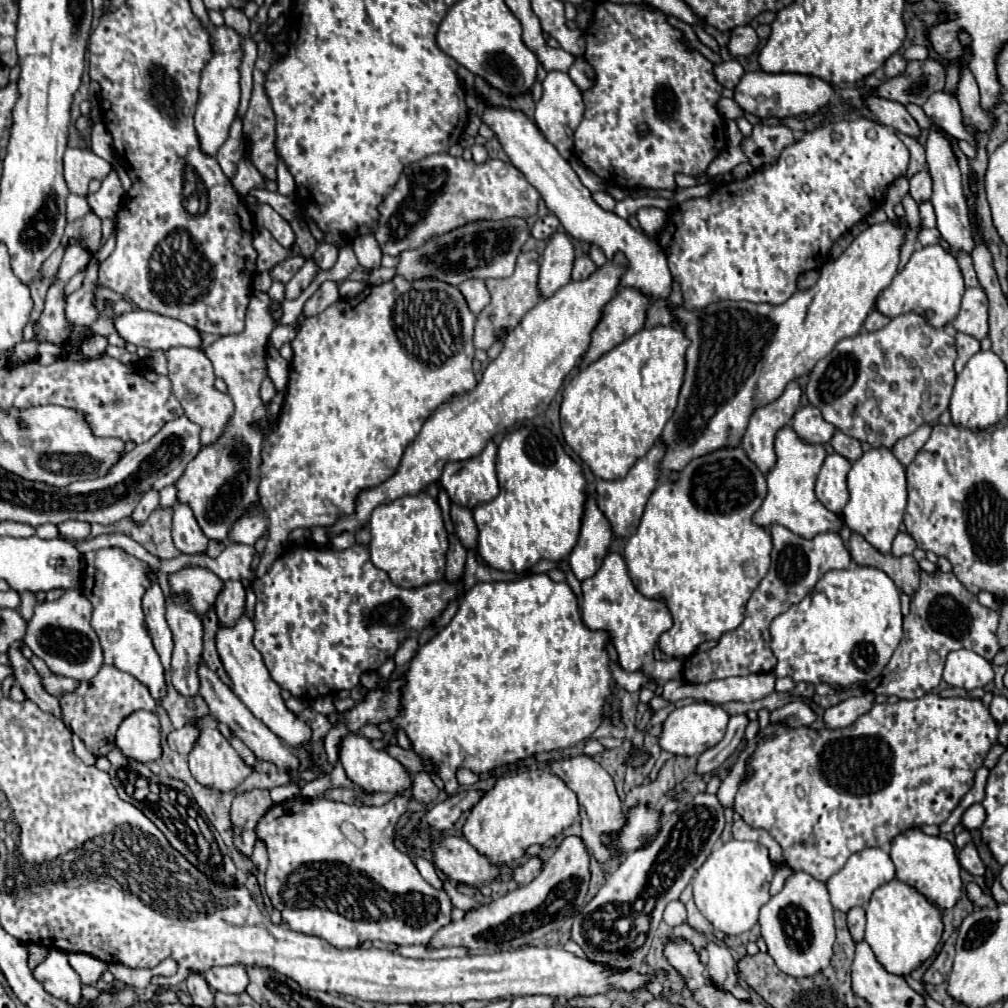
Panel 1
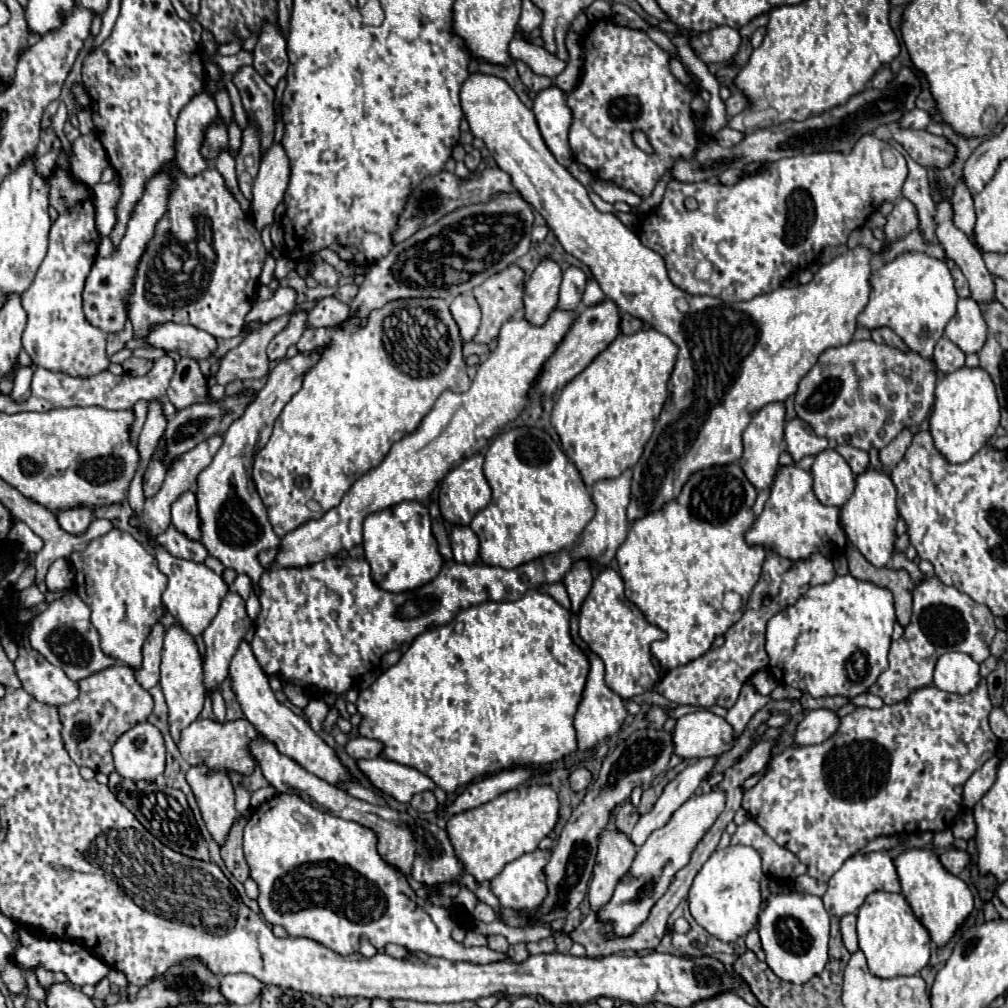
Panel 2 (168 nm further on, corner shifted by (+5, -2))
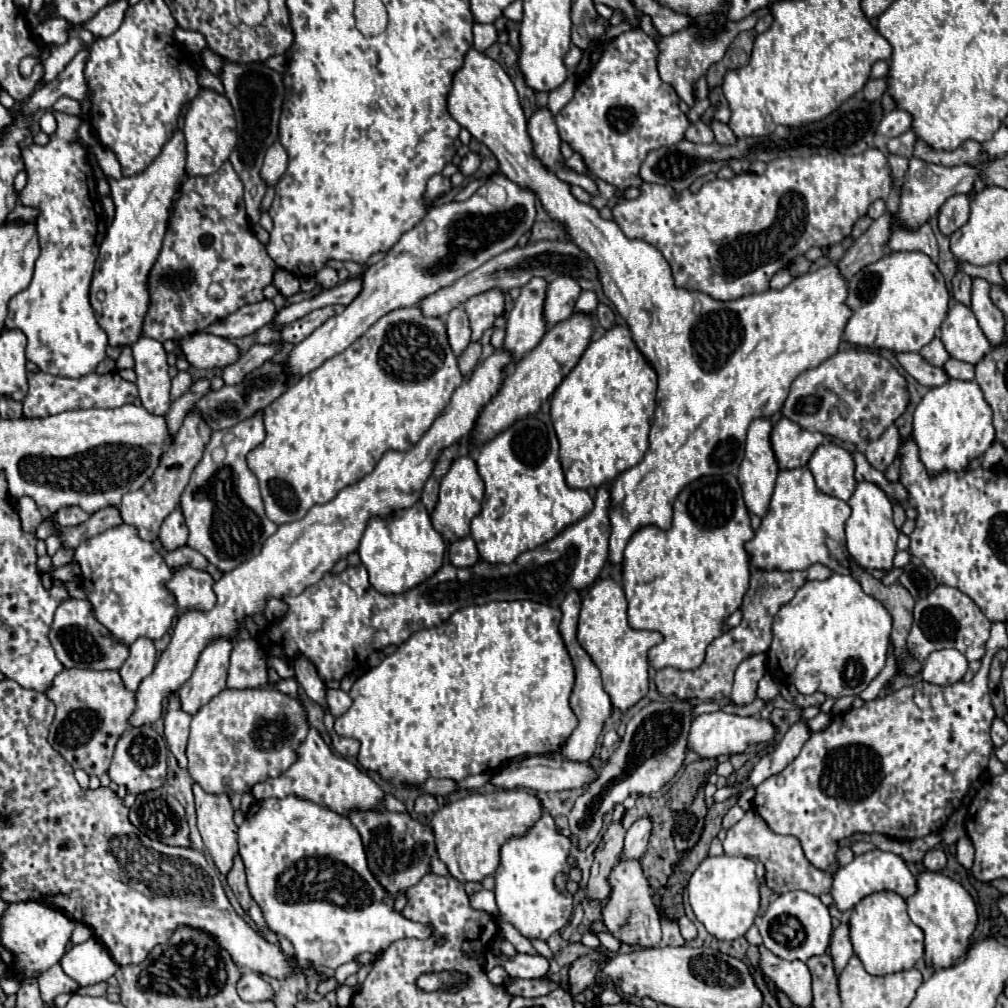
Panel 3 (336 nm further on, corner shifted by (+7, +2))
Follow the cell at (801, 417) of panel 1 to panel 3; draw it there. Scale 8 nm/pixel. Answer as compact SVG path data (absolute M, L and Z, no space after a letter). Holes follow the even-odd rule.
M782 417L770 435L772 449L782 469L794 469L808 463L814 449L824 441L822 433L812 433L798 427L794 421Z

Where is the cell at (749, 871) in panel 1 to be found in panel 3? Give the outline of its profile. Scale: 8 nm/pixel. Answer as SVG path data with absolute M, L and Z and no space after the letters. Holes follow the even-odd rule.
M706 857L698 869L692 873L688 883L690 907L696 919L706 927L710 935L720 941L734 941L742 937L754 923L754 917L760 907L758 881L756 881L756 865L746 857Z

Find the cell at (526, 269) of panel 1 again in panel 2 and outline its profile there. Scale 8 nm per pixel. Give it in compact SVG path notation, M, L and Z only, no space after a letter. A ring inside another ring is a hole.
M510 265L474 289L474 297L482 311L482 323L474 337L476 343L490 343L496 339L502 323L522 309L522 277L522 269Z

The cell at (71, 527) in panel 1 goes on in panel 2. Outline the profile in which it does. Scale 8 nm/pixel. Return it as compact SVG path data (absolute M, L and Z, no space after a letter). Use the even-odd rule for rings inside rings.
M78 507L78 509L66 509L66 511L58 511L58 523L64 531L72 533L72 535L80 535L86 531L86 527L92 521L92 509L86 507Z

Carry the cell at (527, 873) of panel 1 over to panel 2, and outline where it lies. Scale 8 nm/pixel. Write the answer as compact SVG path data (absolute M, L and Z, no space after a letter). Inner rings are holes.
M534 849L508 863L502 873L490 881L490 891L500 899L500 905L520 913L538 911L548 893L544 875L548 859L550 851Z

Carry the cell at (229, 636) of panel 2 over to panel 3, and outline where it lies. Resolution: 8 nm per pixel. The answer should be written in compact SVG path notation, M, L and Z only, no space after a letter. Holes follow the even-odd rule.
M240 625L236 637L214 637L204 647L192 677L180 687L180 701L184 711L194 715L202 705L226 689L230 651L234 641L246 633L248 629Z

